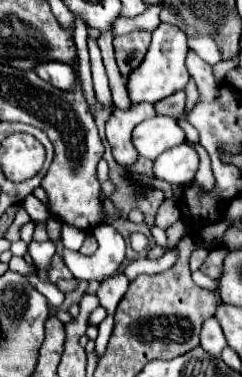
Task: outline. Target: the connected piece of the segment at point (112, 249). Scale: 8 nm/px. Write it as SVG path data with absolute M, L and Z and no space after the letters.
M101 223L93 230L99 248L93 256L83 256L79 252L63 250L65 264L71 274L79 280L105 280L113 276L125 260L125 240L109 224Z

